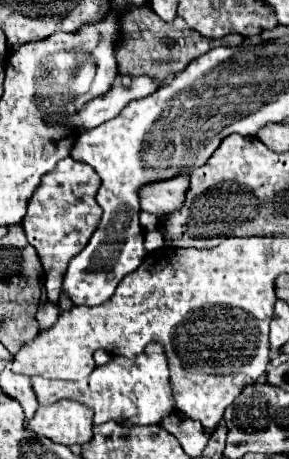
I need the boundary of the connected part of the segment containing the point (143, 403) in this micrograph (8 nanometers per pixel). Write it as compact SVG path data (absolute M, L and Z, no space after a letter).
M150 342L144 348L144 352L134 358L112 356L110 362L96 366L94 372L80 382L48 380L34 376L32 388L42 406L50 406L62 398L72 398L80 404L90 406L94 410L94 424L104 424L110 420L122 424L124 428L160 424L162 418L166 418L176 410L170 380L168 380L168 360L162 344L158 342Z

